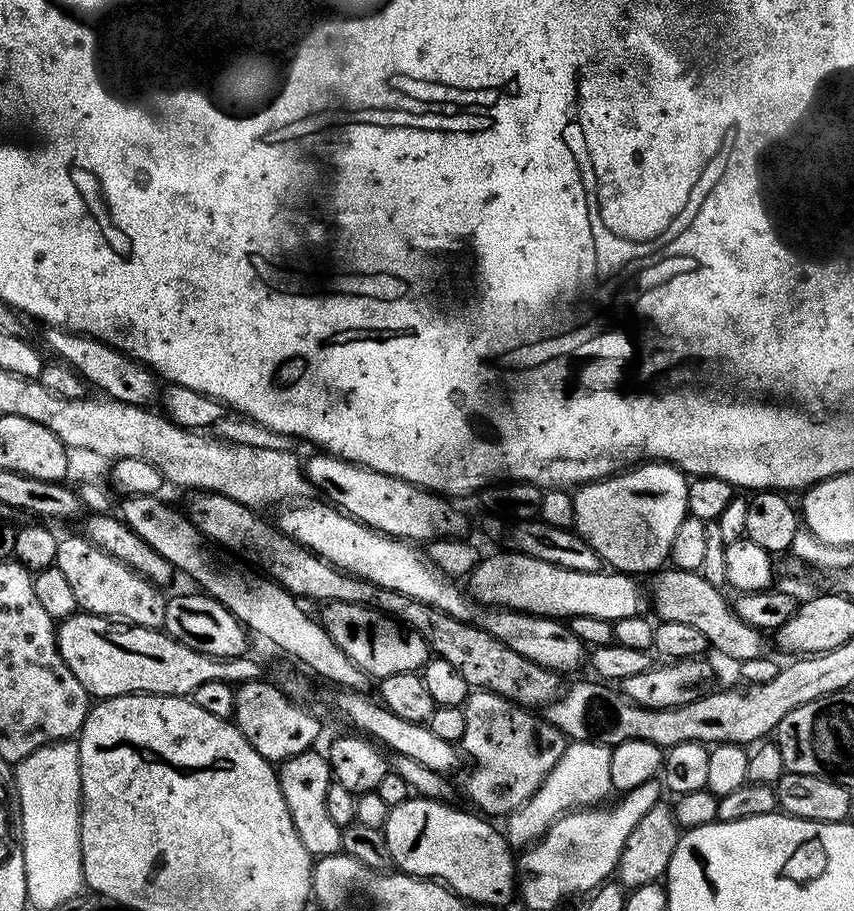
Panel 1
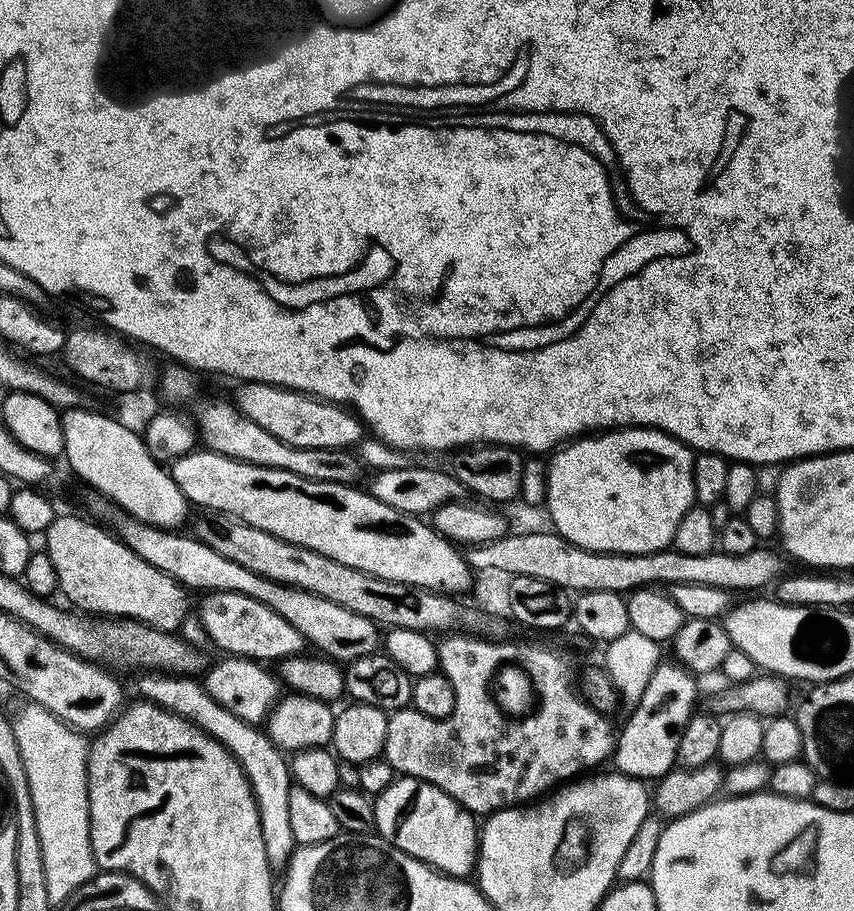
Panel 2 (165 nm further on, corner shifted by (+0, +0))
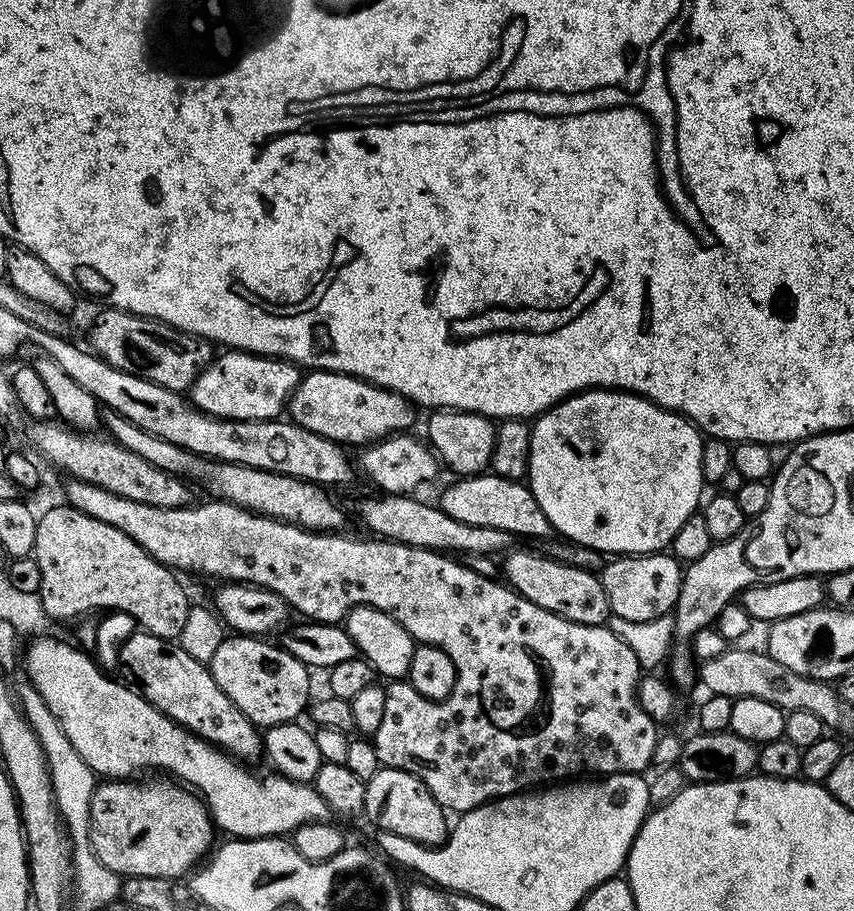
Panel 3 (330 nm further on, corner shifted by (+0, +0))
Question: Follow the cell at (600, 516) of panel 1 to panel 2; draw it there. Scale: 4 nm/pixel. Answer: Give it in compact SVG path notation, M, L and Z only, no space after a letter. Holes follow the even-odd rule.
M613 428L601 430L595 434L585 434L563 446L555 449L547 461L548 466L548 498L546 509L552 519L551 527L564 536L572 544L582 546L586 550L595 552L621 552L622 554L646 554L647 552L662 552L671 545L674 530L678 530L678 522L682 522L682 514L693 507L696 495L694 494L694 478L692 477L693 449L675 440L670 434L659 432L656 428Z

